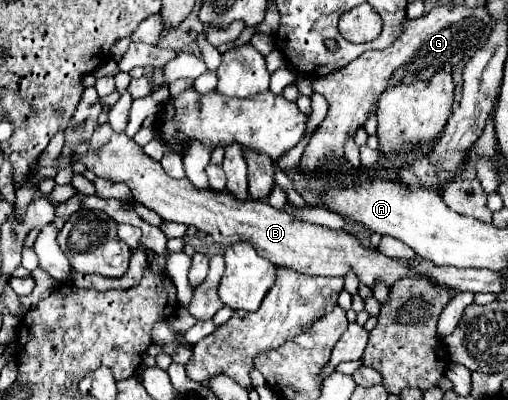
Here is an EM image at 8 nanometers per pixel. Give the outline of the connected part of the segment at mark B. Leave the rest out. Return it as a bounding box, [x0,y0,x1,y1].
[73,133,419,287]

